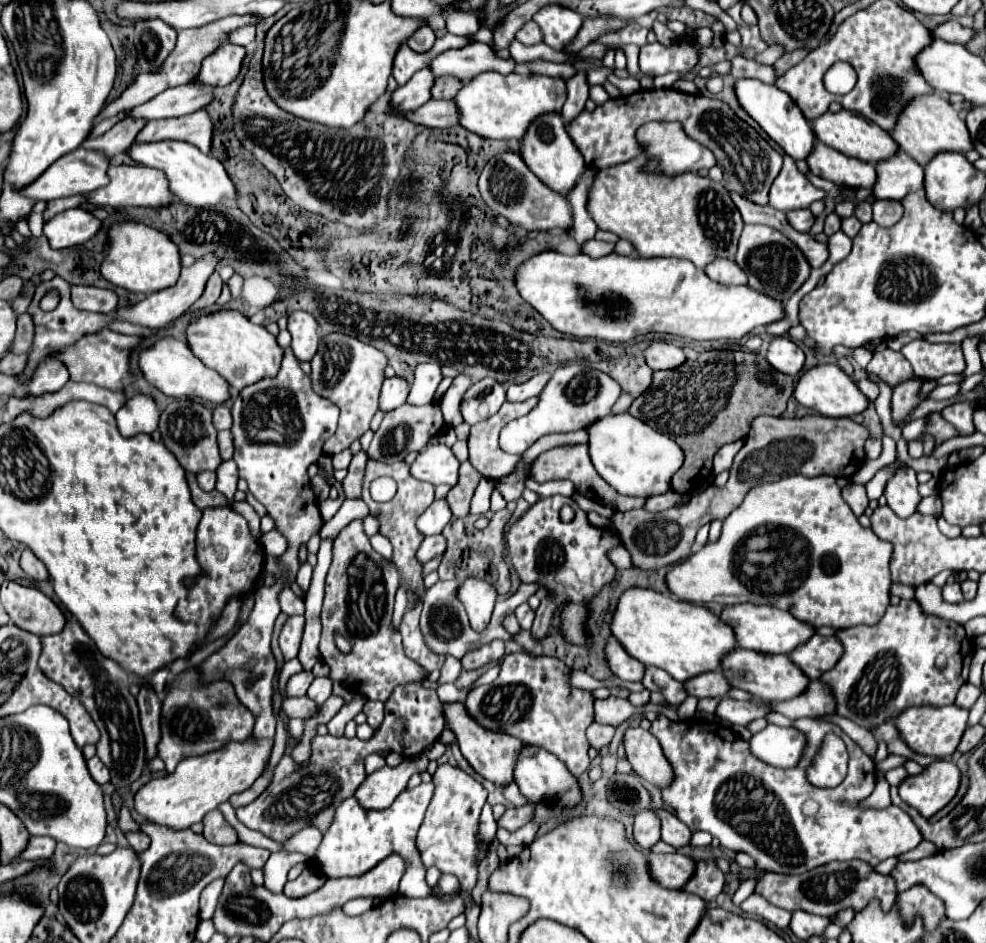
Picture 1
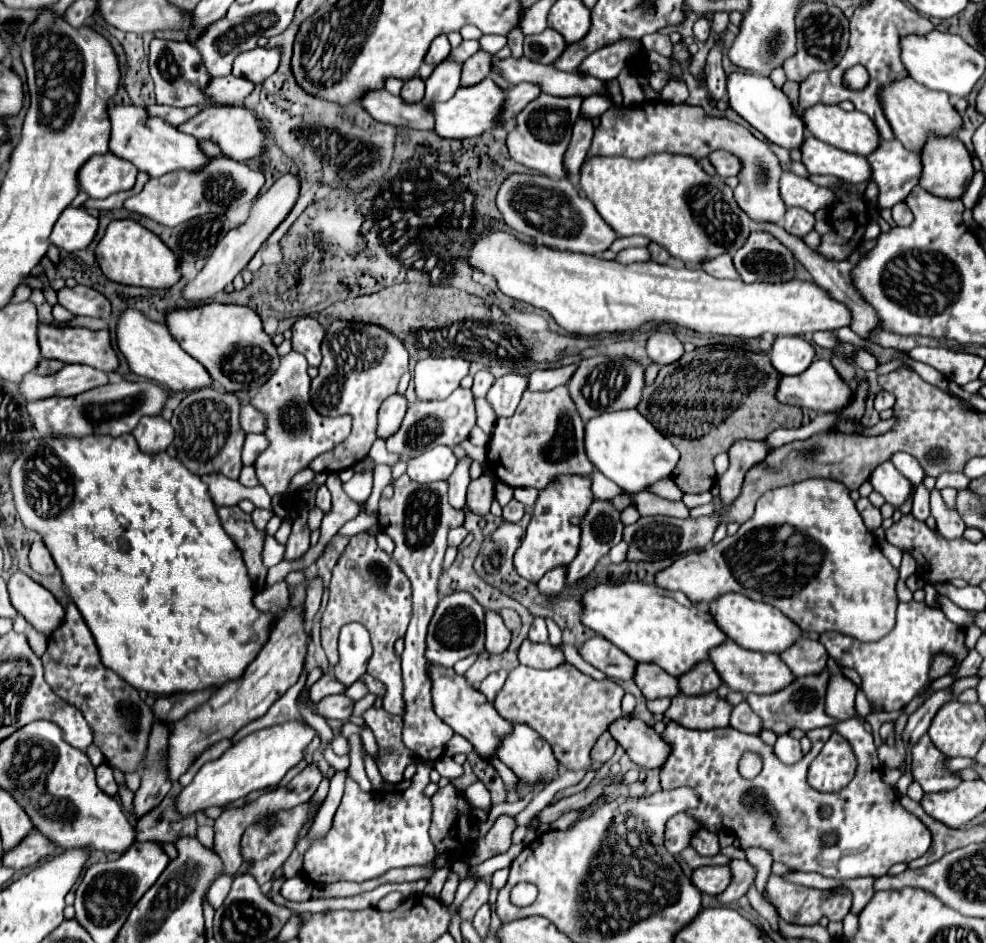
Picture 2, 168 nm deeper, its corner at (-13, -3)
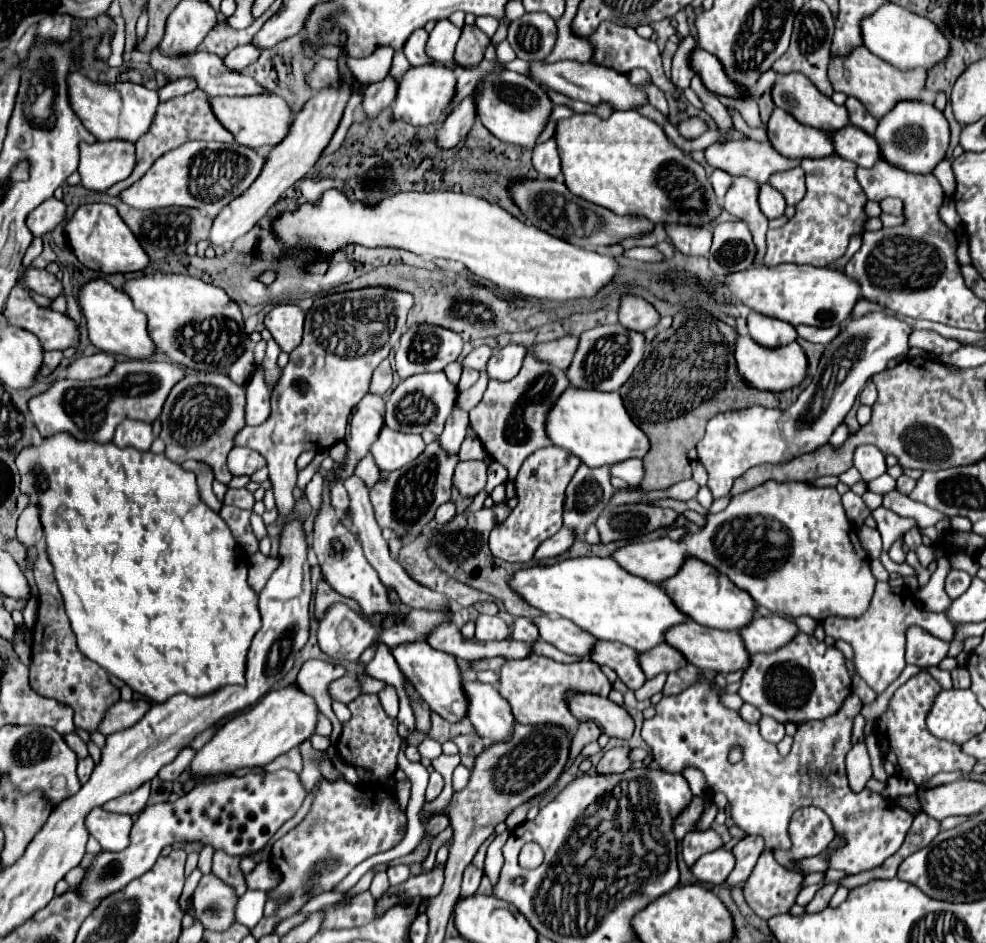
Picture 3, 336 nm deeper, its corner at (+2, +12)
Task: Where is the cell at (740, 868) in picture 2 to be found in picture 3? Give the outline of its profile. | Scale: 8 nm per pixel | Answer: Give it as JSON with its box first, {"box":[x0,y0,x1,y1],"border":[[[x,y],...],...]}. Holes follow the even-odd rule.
{"box":[724,837,764,887],"border":[[[744,837],[742,841],[738,841],[734,847],[732,847],[732,855],[736,859],[736,865],[732,869],[732,873],[728,875],[724,887],[732,887],[732,885],[740,885],[748,879],[750,871],[754,869],[760,853],[764,851],[764,839],[762,837]]]}

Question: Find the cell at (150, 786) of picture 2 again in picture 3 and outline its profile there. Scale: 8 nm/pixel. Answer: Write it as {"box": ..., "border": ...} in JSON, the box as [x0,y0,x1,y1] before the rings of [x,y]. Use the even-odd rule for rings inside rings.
{"box":[102,783,150,815],"border":[[[144,783],[144,785],[140,785],[138,789],[134,789],[132,793],[124,793],[124,797],[116,797],[114,801],[104,803],[102,807],[104,807],[106,811],[134,815],[134,813],[138,813],[138,811],[142,811],[142,809],[146,807],[148,795],[150,795],[150,783]]]}

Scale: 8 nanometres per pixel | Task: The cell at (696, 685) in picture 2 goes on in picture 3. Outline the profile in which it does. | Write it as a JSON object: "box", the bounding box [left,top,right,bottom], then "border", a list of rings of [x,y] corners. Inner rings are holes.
{"box":[640,643,688,679],"border":[[[662,643],[662,645],[654,647],[652,651],[640,655],[640,667],[642,667],[646,679],[656,677],[658,673],[678,671],[678,669],[682,669],[686,665],[688,665],[688,661],[684,659],[684,655],[680,655],[668,643]]]}

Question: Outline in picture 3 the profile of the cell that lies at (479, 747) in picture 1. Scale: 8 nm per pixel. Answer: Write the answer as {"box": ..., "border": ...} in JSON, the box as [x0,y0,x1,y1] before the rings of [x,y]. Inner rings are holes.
{"box":[392,641,468,723],"border":[[[426,641],[398,645],[396,649],[392,649],[392,655],[398,661],[398,667],[404,673],[404,677],[414,685],[416,693],[434,713],[438,713],[442,719],[450,723],[458,723],[468,715],[468,697],[462,687],[462,673],[456,657],[432,649]]]}

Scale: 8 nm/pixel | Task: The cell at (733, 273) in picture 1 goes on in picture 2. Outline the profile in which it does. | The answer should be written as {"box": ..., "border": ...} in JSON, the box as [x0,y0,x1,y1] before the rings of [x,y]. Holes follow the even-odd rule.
{"box":[701,254,739,278],"border":[[[721,254],[721,256],[715,256],[715,258],[707,258],[701,262],[701,268],[715,276],[715,278],[739,278],[739,274],[735,272],[735,266],[731,264],[731,256],[729,254]]]}

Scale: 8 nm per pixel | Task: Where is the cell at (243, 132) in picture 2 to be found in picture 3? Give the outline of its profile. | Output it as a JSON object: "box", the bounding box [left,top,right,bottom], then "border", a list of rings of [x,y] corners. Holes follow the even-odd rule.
{"box":[208,93,290,149],"border":[[[264,93],[264,95],[252,95],[252,97],[210,97],[208,101],[212,105],[212,113],[216,113],[216,119],[234,135],[234,141],[250,149],[256,149],[262,145],[276,145],[288,133],[290,107],[278,95]]]}

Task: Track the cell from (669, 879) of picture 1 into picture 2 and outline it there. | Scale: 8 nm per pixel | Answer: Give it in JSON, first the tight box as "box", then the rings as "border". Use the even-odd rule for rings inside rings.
{"box":[693,866,731,896],"border":[[[729,866],[697,868],[693,872],[693,884],[709,896],[719,896],[731,884],[731,870],[729,870]]]}

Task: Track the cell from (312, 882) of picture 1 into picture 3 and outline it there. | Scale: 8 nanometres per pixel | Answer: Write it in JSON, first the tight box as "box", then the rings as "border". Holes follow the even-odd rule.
{"box":[246,861,282,893],"border":[[[266,861],[266,863],[258,863],[256,869],[250,875],[246,875],[246,883],[248,883],[248,889],[258,889],[268,893],[280,883],[280,877],[282,873],[276,871],[274,865]]]}

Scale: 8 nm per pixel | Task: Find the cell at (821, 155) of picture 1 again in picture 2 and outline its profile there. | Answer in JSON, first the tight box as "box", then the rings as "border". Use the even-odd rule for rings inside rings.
{"box":[799,136,871,184],"border":[[[805,136],[799,150],[809,174],[829,174],[847,184],[871,180],[871,168],[863,156],[847,154],[835,146],[815,140],[815,136]]]}

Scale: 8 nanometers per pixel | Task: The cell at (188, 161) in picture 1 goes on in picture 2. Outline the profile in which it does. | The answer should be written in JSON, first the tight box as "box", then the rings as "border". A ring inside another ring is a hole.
{"box":[107,104,207,176],"border":[[[121,104],[121,106],[109,106],[107,108],[109,120],[111,120],[111,142],[109,150],[123,158],[133,162],[139,170],[149,172],[151,176],[163,176],[173,170],[199,170],[203,164],[207,164],[207,156],[199,152],[197,140],[189,134],[179,132],[175,126],[165,122],[159,116],[149,116],[147,108],[135,106],[135,104]]]}

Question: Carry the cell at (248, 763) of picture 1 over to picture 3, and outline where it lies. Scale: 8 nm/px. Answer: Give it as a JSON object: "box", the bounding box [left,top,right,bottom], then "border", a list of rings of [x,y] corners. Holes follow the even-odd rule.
{"box":[188,687,318,777],"border":[[[296,687],[272,689],[258,705],[232,717],[194,757],[188,771],[192,777],[216,777],[230,775],[242,767],[268,765],[278,755],[298,747],[304,739],[314,735],[318,719],[316,701]]]}

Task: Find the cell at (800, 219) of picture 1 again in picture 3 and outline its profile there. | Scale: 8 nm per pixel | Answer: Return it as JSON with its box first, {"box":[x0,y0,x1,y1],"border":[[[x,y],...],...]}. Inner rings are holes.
{"box":[760,183,786,219],"border":[[[764,183],[760,185],[760,209],[762,213],[768,217],[768,219],[776,219],[776,217],[782,217],[784,211],[786,211],[786,201],[784,201],[784,195],[780,191],[776,191],[772,185]]]}

